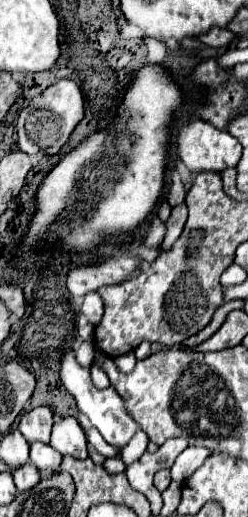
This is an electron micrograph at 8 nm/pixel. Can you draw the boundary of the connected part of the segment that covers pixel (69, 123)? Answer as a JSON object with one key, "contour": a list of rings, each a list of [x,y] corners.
{"contour":[[[61,79],[23,107],[17,117],[17,147],[27,155],[57,155],[83,117],[83,93],[71,79]]]}

